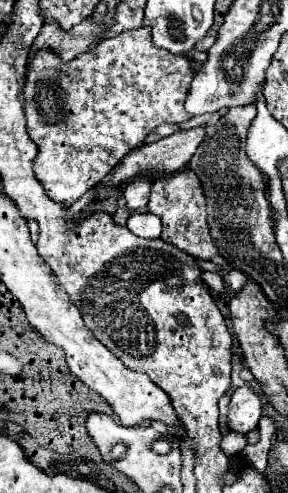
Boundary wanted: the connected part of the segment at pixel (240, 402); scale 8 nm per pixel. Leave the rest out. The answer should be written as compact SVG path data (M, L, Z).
M249 385L239 387L233 395L233 403L229 405L229 429L247 435L251 429L257 427L261 415L261 397Z

